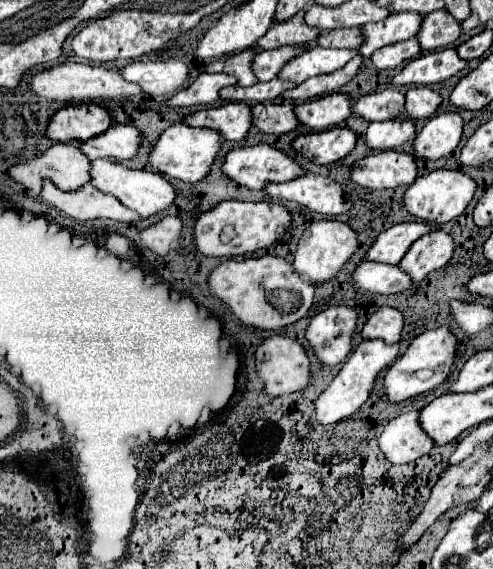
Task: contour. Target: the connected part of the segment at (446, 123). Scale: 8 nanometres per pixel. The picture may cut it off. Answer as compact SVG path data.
M457 112L433 116L415 138L415 156L437 160L451 154L463 134L463 118Z

